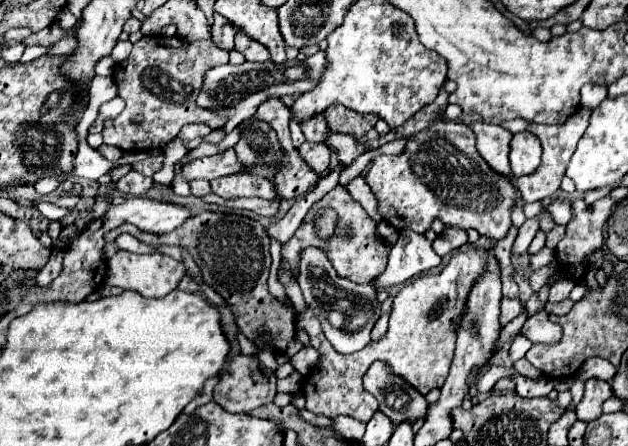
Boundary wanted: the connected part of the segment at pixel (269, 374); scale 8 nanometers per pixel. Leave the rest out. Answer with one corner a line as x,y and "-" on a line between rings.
237,355
231,359
231,363
221,371
219,383
213,389
213,401
221,405
229,413
249,413
251,409
257,409
261,405
273,403
273,397
277,393
275,389
275,371
267,369
259,363
257,357
249,355

